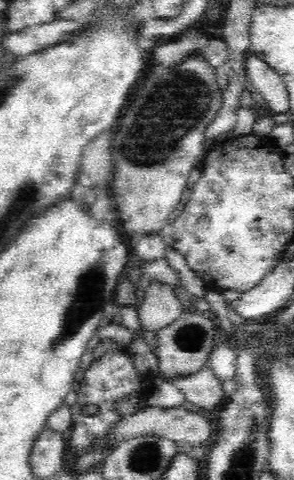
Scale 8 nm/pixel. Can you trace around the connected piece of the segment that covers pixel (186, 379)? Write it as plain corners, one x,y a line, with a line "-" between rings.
205,366
201,372
168,380
183,391
186,400
205,410
217,414
227,395
222,390
221,381
213,376
212,370

